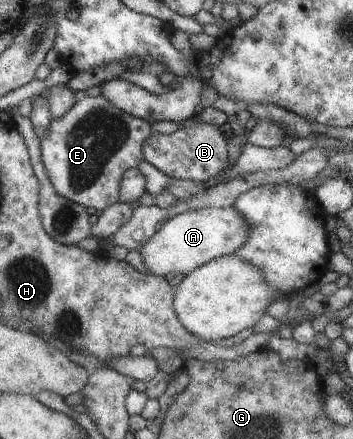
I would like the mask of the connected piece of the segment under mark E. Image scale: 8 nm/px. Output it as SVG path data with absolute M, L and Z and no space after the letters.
M86 96L76 102L66 116L52 120L47 135L40 142L41 155L45 171L54 190L64 198L83 206L94 208L98 212L118 203L119 184L123 174L143 162L142 145L153 134L152 124L122 112L110 104L103 96Z

